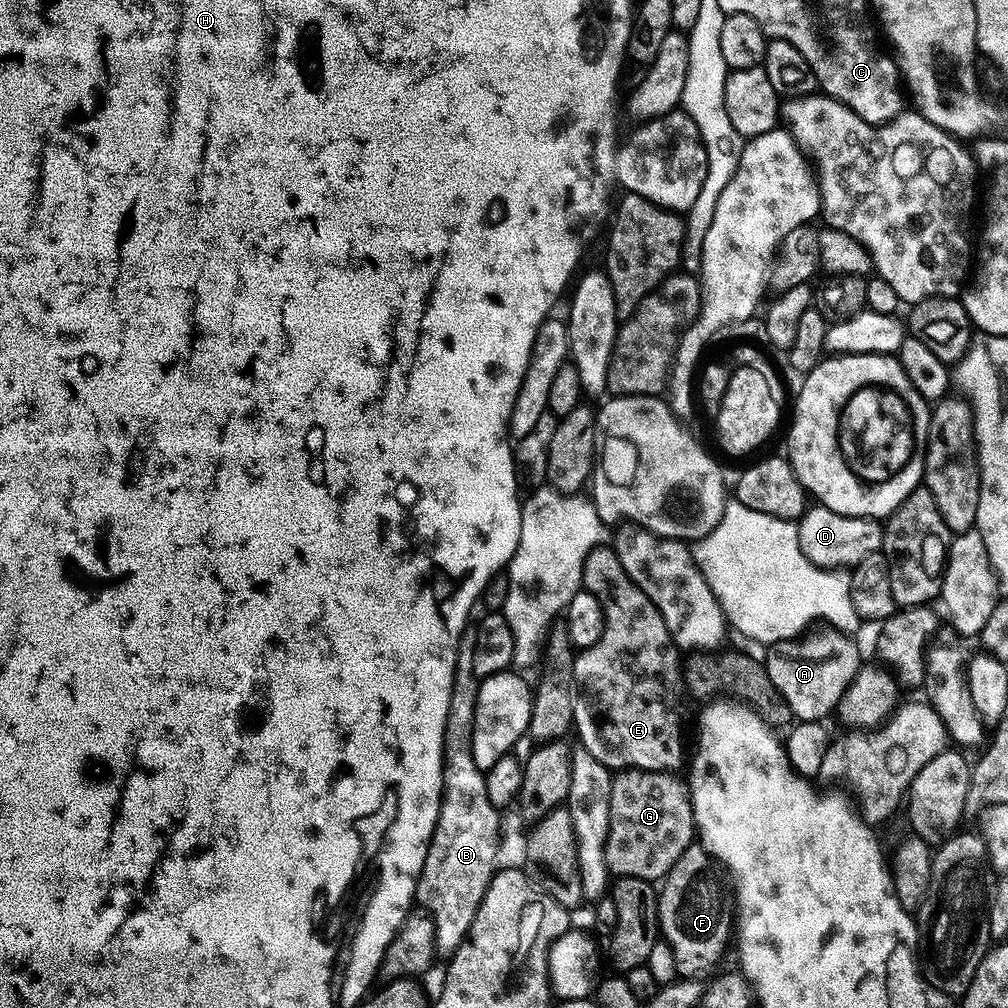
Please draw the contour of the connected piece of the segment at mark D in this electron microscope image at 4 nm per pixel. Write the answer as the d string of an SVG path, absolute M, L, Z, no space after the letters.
M823 506L812 507L798 521L798 542L802 552L821 568L855 566L862 562L862 558L866 558L866 554L874 554L883 549L884 524L879 519L843 516Z

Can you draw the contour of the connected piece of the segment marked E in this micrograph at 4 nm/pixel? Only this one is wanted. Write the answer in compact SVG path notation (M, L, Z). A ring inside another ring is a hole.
M597 546L590 550L590 554L584 563L582 570L582 588L588 592L600 603L600 609L604 615L604 625L602 626L602 634L598 638L598 642L594 642L594 646L576 652L576 661L572 667L572 679L574 688L578 695L575 697L572 705L572 718L574 721L575 735L580 735L583 751L589 752L599 764L604 764L609 770L635 770L637 772L671 772L677 771L676 767L680 763L685 763L686 752L684 756L684 692L686 693L686 672L680 668L681 649L676 647L672 641L670 630L666 626L666 622L662 618L662 614L654 606L654 602L650 602L650 598L646 598L646 594L642 594L642 590L632 581L630 574L626 574L626 570L622 570L622 562L618 558L615 547Z

